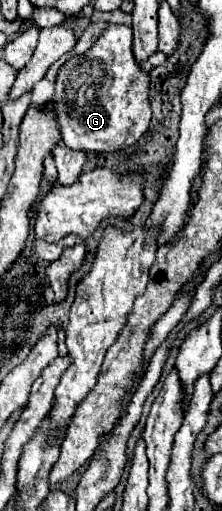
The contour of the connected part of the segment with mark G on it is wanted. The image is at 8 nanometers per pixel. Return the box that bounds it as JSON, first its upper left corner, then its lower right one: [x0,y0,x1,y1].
[52,24,152,154]

